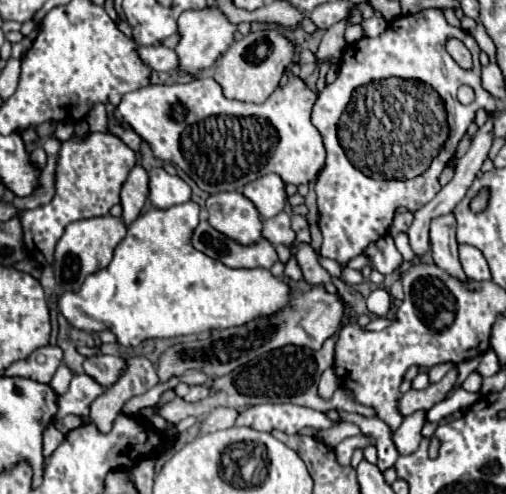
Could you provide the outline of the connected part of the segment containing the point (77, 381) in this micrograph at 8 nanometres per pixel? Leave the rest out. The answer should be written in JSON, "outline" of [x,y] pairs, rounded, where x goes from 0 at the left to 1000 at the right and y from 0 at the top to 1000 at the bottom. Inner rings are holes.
{"outline":[[[168,755],[144,759],[132,796],[117,800],[117,808],[113,808],[109,852],[125,848],[128,840],[156,840],[172,852],[176,848],[176,820],[200,796],[204,796],[204,783],[176,759],[168,759]]]}

